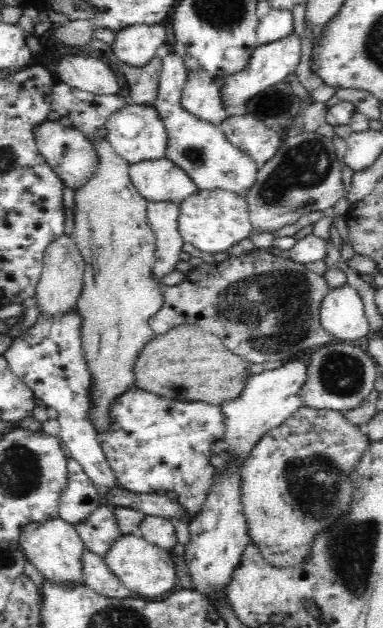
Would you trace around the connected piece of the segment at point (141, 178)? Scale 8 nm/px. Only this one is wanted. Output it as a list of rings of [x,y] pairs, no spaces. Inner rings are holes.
[[[166,157],[130,164],[129,175],[147,201],[180,204],[199,189],[184,170]]]

